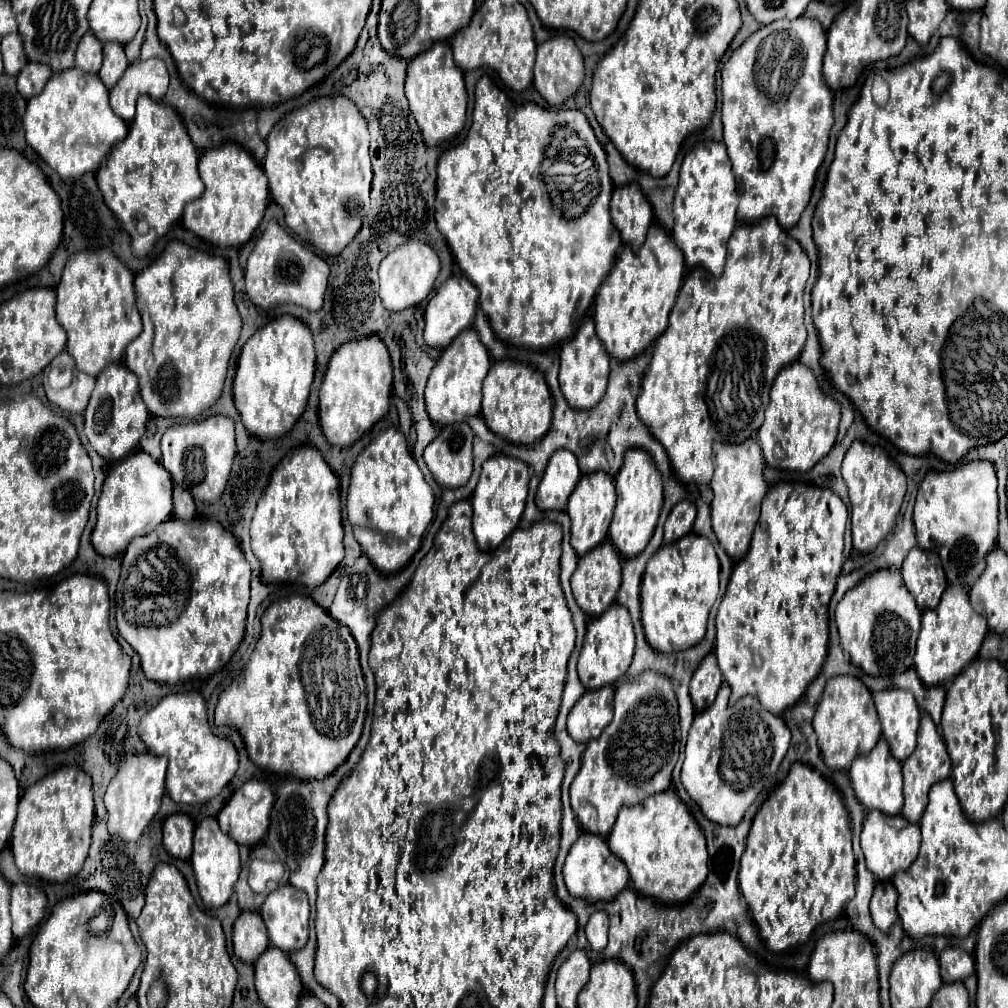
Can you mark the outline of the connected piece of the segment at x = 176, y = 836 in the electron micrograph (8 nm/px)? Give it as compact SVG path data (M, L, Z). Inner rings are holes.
M184 813L170 815L162 825L164 847L170 855L188 861L192 853L192 837L194 837L194 821Z

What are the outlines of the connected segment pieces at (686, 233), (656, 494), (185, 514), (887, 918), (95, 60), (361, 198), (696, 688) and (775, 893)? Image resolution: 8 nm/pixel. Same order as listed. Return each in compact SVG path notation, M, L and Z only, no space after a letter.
M702 141L686 153L680 169L680 183L674 195L674 239L684 253L686 265L702 265L720 277L726 261L726 243L736 227L736 181L724 143Z
M628 449L624 453L624 463L622 463L618 475L614 477L614 483L616 483L618 503L614 509L614 519L612 519L608 537L614 543L614 547L620 551L622 557L636 557L648 545L652 531L656 527L660 509L662 509L664 495L662 495L660 471L656 471L656 463L654 463L652 455L648 455L648 451Z
M174 485L174 517L178 519L192 519L196 515L194 509L194 499L190 491L184 491L184 487Z
M876 883L876 891L872 895L872 903L870 903L870 913L872 919L876 923L876 927L880 927L880 931L888 931L894 921L898 919L898 911L896 911L896 889L892 883Z
M90 31L80 39L74 55L74 67L88 71L88 73L98 73L102 65L102 43L92 35Z
M316 97L308 105L290 111L268 135L268 153L264 171L270 183L272 199L284 209L286 225L304 241L314 243L326 253L338 253L354 239L362 225L366 205L370 201L372 165L370 165L370 131L366 119L356 111L356 105L346 97Z
M708 653L698 665L698 669L694 671L692 681L690 681L690 697L696 711L702 711L704 707L712 705L720 689L720 683L722 683L722 675L716 663L716 655Z
M794 763L788 777L758 809L740 861L738 887L750 905L752 919L760 937L772 951L784 951L806 941L818 923L836 919L844 905L852 899L856 885L856 859L852 853L852 829L848 827L848 811L838 789L818 771L804 763Z

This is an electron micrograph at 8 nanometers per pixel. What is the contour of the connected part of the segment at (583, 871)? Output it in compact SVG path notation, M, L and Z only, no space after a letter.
M584 831L576 839L576 843L572 845L572 849L566 857L564 881L566 881L570 895L574 895L574 897L586 897L586 899L594 899L594 901L610 901L628 885L630 875L628 875L626 865L616 855L612 855L604 837Z

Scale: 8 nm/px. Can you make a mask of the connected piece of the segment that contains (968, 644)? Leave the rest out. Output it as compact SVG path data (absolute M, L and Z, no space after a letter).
M948 587L944 591L940 607L936 611L922 613L922 629L916 645L914 667L924 685L946 685L950 683L978 653L984 637L988 633L988 623L984 615L976 613L968 601L968 593L962 587Z

